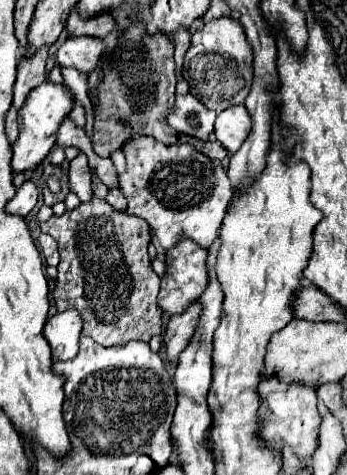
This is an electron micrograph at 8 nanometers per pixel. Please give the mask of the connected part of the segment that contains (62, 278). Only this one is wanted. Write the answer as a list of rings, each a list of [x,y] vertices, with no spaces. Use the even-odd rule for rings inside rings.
[[[93,195],[89,203],[81,203],[77,209],[65,211],[61,217],[53,215],[49,221],[41,223],[41,231],[49,233],[57,241],[61,253],[53,291],[55,307],[57,311],[75,307],[83,317],[83,335],[95,339],[99,345],[119,345],[131,339],[149,343],[151,337],[163,333],[163,311],[157,303],[161,279],[151,269],[151,259],[147,253],[147,245],[151,241],[147,221],[129,215],[127,211],[115,211],[105,199]]]

